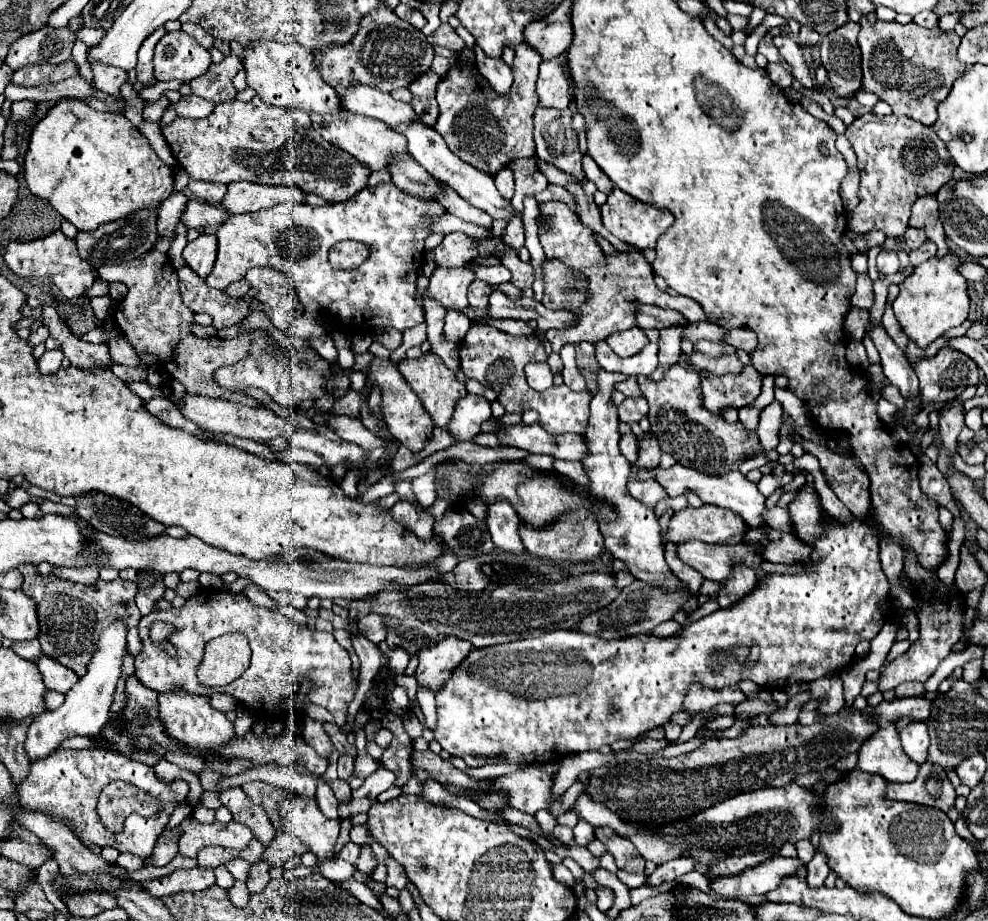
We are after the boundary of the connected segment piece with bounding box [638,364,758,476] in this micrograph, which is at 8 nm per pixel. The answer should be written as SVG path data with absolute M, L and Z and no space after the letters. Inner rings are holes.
M674 364L664 372L662 380L638 376L638 386L650 404L650 430L656 436L662 452L674 456L676 462L704 474L720 476L728 470L736 470L746 452L758 452L758 436L754 432L748 434L742 422L732 426L724 418L712 416L712 412L704 408L700 396L700 378L694 368Z

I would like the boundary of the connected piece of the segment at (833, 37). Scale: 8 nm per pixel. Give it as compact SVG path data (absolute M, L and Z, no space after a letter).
M848 22L822 36L820 58L828 70L832 90L842 98L854 98L862 88L862 60L858 48L858 22Z

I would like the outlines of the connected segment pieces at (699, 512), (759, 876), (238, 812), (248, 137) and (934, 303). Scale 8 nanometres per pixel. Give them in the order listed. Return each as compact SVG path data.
M704 504L700 508L684 508L678 510L666 534L662 536L664 542L684 542L684 540L700 540L706 544L720 544L734 534L748 532L748 526L736 512L728 512L726 508Z
M770 858L764 864L750 868L738 876L716 878L710 882L712 890L722 896L752 896L752 894L768 894L772 888L780 886L784 876L796 874L802 866L798 858Z
M240 786L226 788L224 792L220 792L220 802L232 812L232 818L236 822L242 822L252 830L252 834L256 836L258 842L262 842L262 846L272 844L276 828L272 828L272 822L264 808L252 804L248 796L244 796L244 790Z
M254 96L250 102L216 104L212 114L202 120L176 118L170 126L162 124L162 134L180 168L194 180L284 184L302 192L314 192L326 202L344 202L358 194L370 178L368 166L328 144L312 128L306 112L266 104L260 96Z
M948 252L942 260L932 258L920 264L914 274L900 284L900 294L892 304L902 330L922 350L928 348L946 330L960 326L968 318L970 298L966 292L966 280L960 276L954 264L956 256L952 252Z

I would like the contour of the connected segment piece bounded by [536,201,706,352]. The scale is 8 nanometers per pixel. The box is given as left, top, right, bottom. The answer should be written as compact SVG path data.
M561 201L540 202L540 214L536 216L536 224L540 228L540 244L546 252L546 258L560 260L568 266L568 274L586 280L586 302L580 308L572 308L570 312L578 316L578 326L564 328L564 330L548 330L546 338L552 344L552 350L558 352L566 342L598 342L600 338L606 340L608 334L620 332L620 330L630 330L636 326L636 314L642 304L654 304L666 310L676 310L680 312L686 320L698 322L706 320L704 310L700 304L696 304L692 298L684 296L670 296L668 292L660 292L654 284L654 270L650 262L644 258L644 254L636 248L630 248L630 252L620 252L618 258L606 254L594 232L586 228L580 218Z

